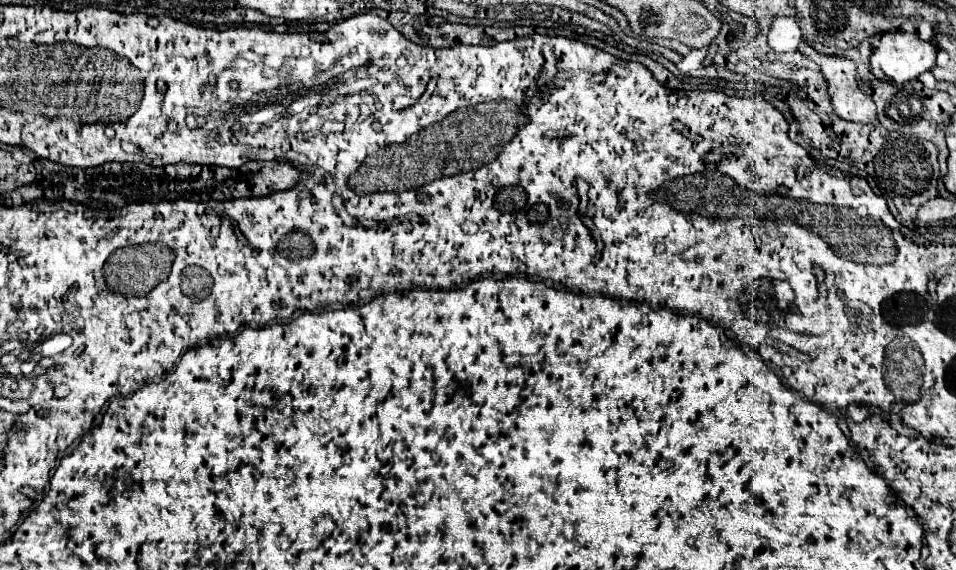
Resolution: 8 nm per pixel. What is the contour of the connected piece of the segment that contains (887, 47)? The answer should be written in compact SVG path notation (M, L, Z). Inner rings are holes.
M895 31L895 33L883 33L879 47L871 55L871 71L881 81L893 81L893 83L905 83L911 79L917 79L921 73L935 67L937 57L937 45L933 41L919 39L919 33L907 33L907 31Z

